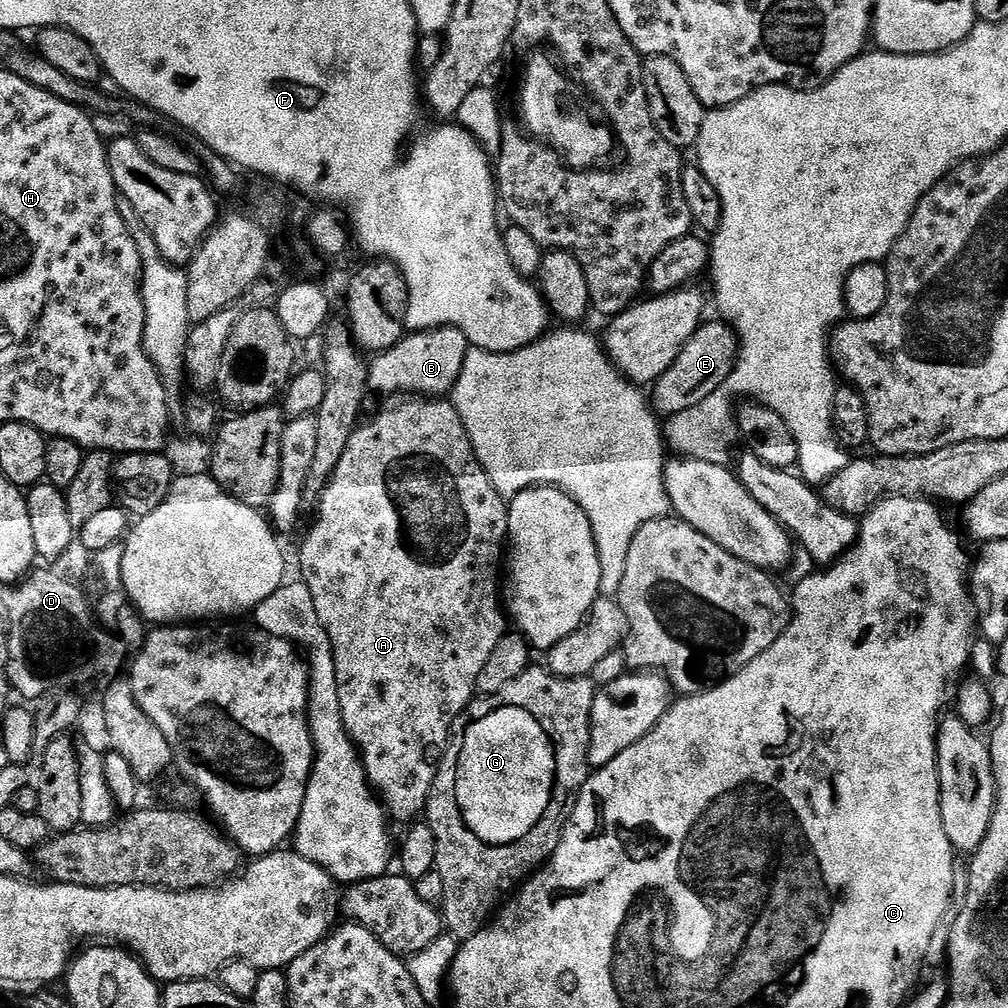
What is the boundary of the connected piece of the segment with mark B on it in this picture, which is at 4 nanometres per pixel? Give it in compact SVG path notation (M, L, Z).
M457 328L409 331L390 350L371 357L368 365L369 389L373 393L381 392L384 396L399 397L401 394L411 394L416 398L447 397L462 374L462 366L469 351L468 336Z

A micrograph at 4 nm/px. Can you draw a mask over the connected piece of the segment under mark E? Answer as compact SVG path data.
M720 318L715 319L701 323L698 331L684 344L674 366L670 366L666 374L659 376L656 383L651 385L650 403L661 417L682 414L682 410L698 406L702 398L710 398L710 394L714 394L714 390L718 390L718 386L730 378L740 358L740 337L731 324Z

